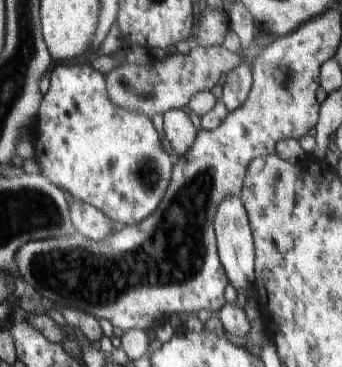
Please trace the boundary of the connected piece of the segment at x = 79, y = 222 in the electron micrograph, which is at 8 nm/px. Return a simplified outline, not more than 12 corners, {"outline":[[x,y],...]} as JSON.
{"outline":[[67,198],[71,222],[101,242],[117,225],[99,209]]}

